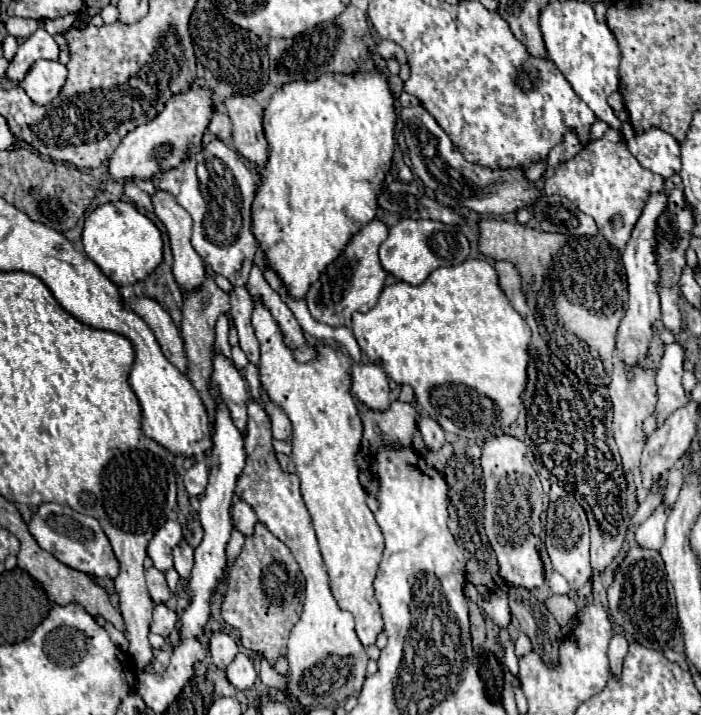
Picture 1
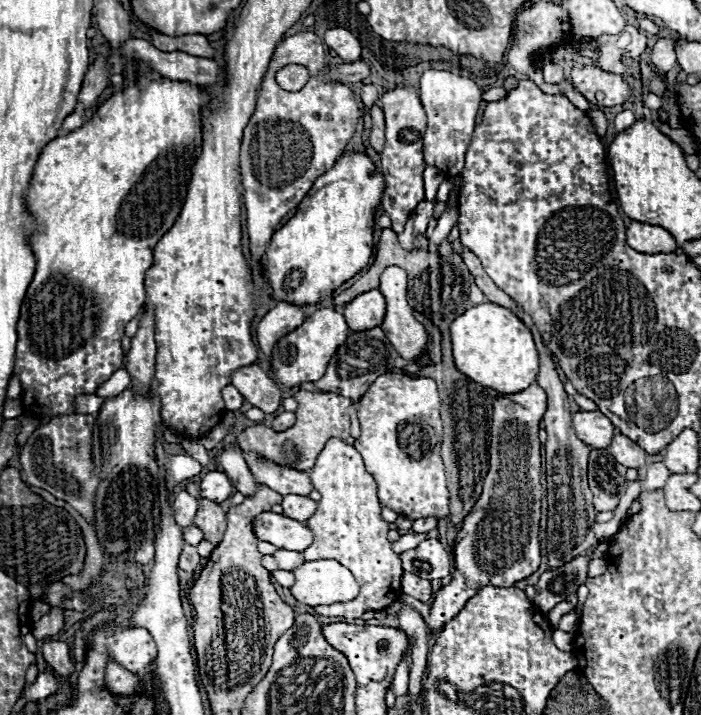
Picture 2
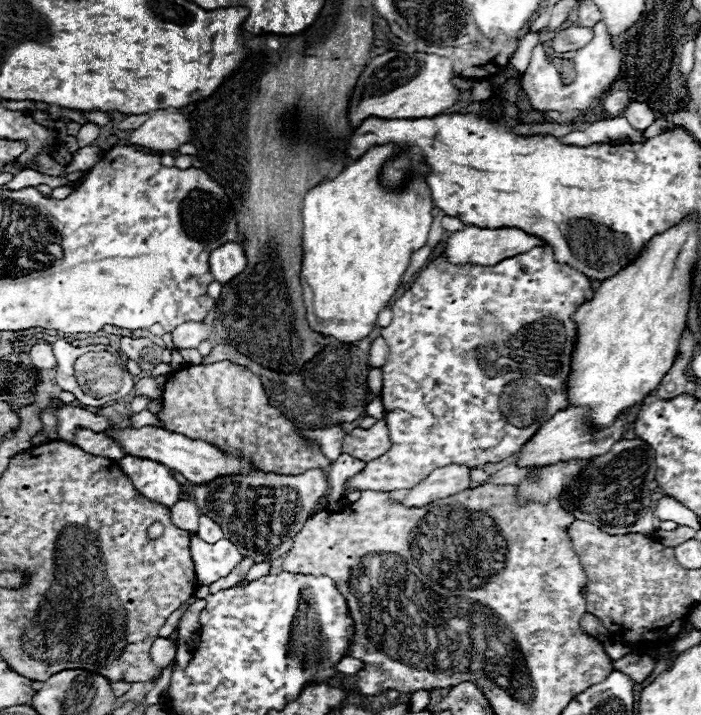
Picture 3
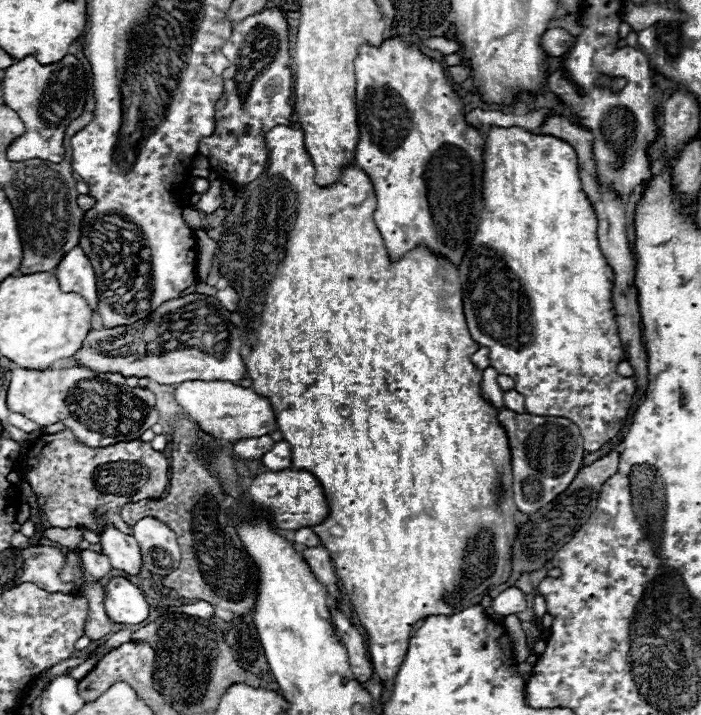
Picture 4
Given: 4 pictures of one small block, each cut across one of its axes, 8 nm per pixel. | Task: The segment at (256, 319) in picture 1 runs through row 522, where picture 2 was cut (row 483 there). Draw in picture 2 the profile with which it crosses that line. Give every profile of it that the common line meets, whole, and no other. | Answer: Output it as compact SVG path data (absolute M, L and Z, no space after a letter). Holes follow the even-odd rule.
M330 438L320 452L314 468L310 470L314 488L322 494L316 514L308 520L308 528L314 532L314 542L302 556L304 560L336 560L344 564L360 582L360 594L348 604L316 606L322 616L338 616L346 620L356 620L368 610L382 610L402 596L402 564L400 556L394 554L388 542L388 522L380 516L380 502L376 496L376 480L364 468L362 456L352 444L340 438Z

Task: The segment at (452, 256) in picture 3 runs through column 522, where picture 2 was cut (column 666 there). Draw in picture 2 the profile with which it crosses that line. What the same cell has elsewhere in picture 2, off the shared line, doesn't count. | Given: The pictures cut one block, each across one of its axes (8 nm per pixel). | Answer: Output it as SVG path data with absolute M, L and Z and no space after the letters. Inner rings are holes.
M630 222L626 228L626 242L628 246L636 248L644 254L656 252L674 252L678 248L676 240L660 226L650 226L644 222Z

